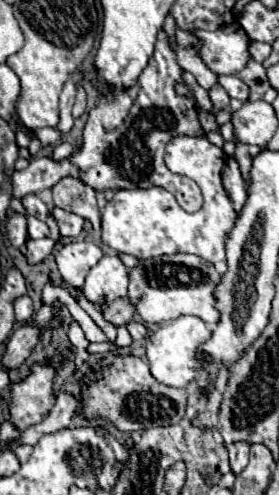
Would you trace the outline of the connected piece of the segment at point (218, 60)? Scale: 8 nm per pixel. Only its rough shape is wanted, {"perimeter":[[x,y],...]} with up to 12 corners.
{"perimeter":[[193,30],[199,56],[217,74],[233,74],[249,60],[248,36]]}

